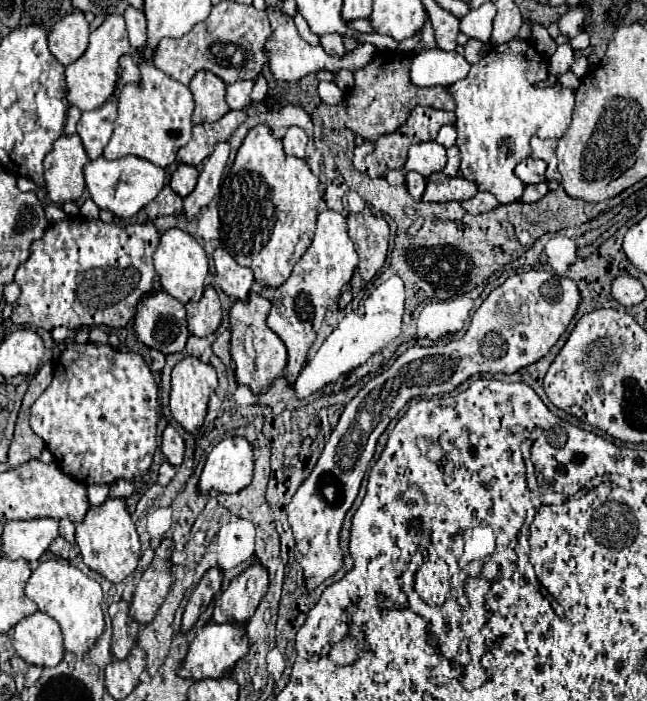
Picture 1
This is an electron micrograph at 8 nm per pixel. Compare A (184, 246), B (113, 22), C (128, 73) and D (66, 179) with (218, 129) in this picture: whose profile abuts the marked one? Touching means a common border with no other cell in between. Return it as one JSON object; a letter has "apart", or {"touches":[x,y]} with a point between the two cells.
{"A":"apart","B":"apart","C":"apart","D":"apart"}

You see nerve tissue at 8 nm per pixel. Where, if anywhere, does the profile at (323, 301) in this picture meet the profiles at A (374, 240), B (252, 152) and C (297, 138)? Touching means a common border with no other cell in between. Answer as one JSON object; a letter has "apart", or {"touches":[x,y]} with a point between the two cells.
{"A":{"touches":[354,250]},"B":{"touches":[304,251]},"C":"apart"}

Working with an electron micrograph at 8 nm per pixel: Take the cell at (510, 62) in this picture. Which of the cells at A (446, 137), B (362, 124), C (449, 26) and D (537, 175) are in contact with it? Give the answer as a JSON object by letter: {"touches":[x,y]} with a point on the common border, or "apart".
{"A":{"touches":[456,133]},"B":{"touches":[452,97]},"C":"apart","D":{"touches":[516,174]}}

